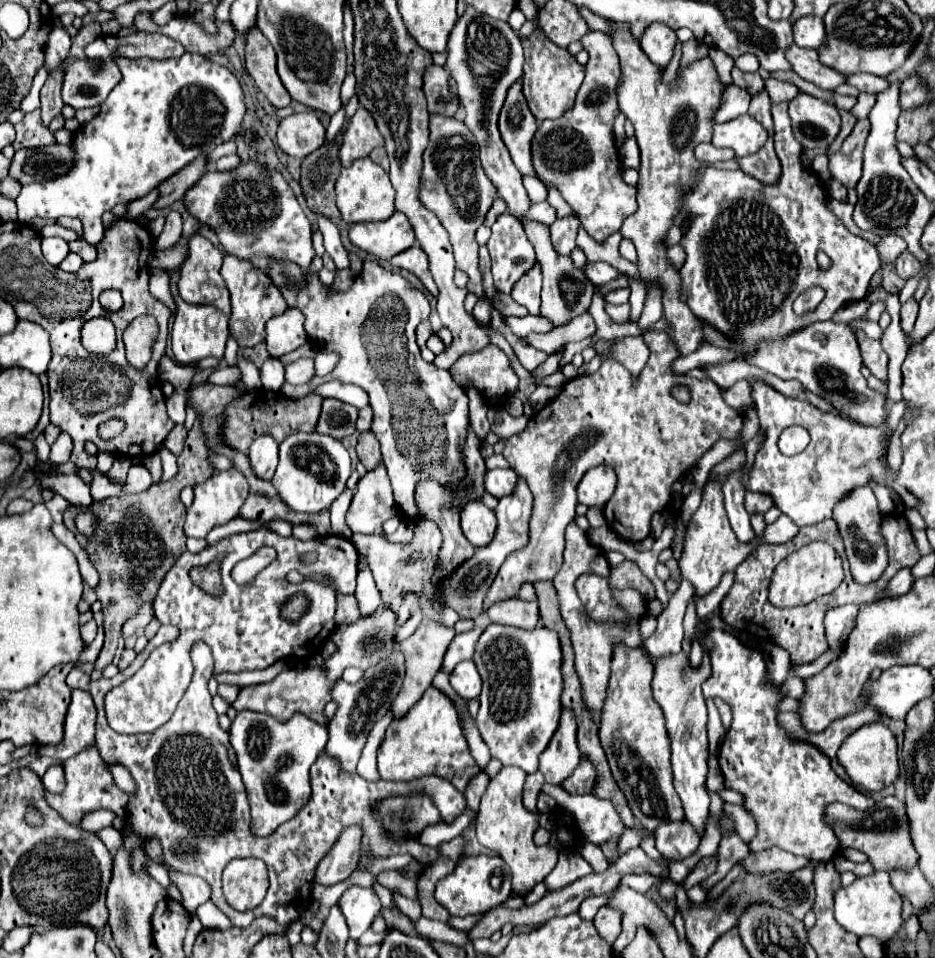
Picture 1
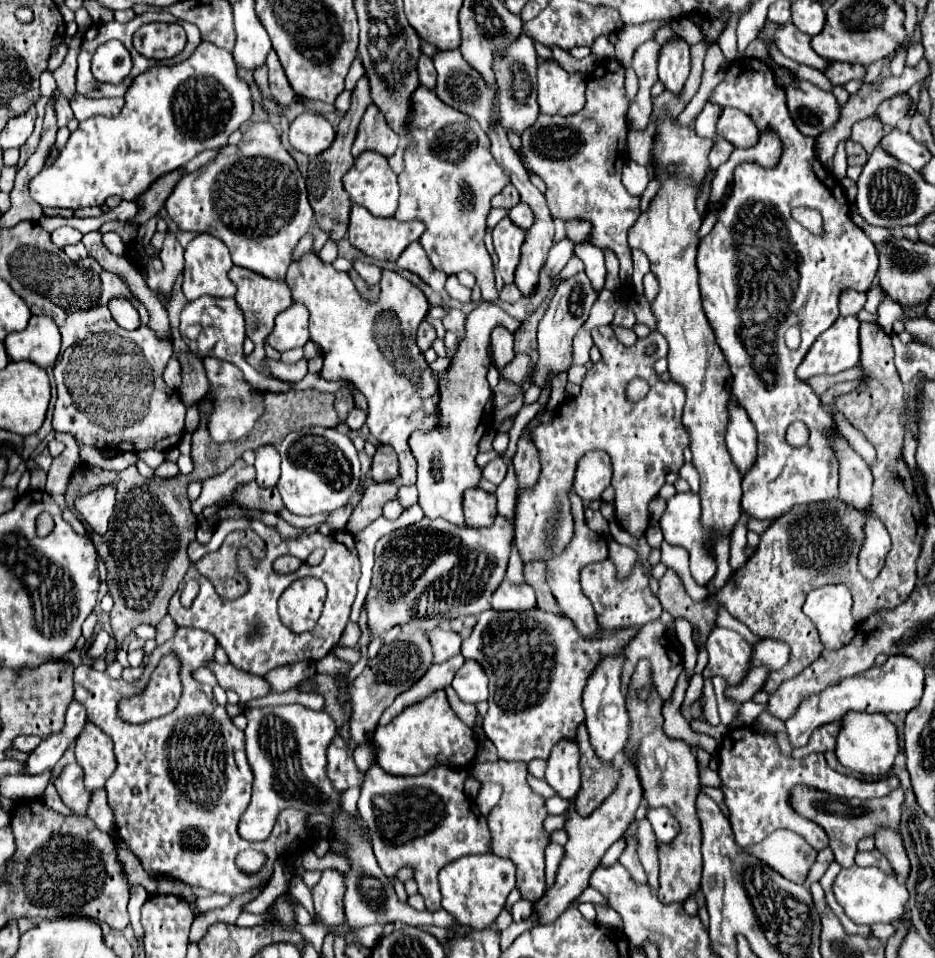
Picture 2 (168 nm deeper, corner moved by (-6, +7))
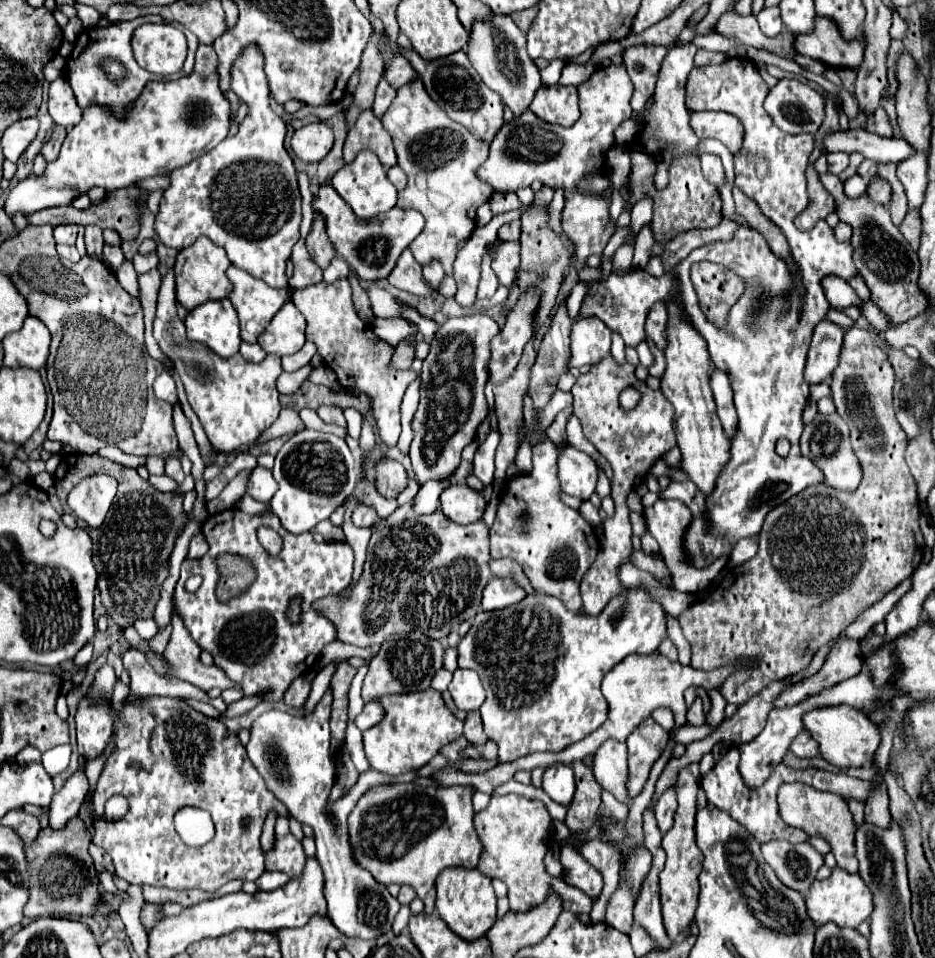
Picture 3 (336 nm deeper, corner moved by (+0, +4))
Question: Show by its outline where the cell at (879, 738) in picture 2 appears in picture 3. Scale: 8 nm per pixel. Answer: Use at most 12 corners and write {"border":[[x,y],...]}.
{"border":[[849,705],[807,711],[821,757],[841,769],[869,765],[879,727]]}

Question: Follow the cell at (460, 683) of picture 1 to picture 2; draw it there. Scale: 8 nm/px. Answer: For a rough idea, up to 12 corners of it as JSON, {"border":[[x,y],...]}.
{"border":[[467,660],[453,678],[463,702],[487,700],[487,676]]}

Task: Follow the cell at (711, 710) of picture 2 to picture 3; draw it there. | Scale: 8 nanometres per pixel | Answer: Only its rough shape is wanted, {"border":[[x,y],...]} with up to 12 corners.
{"border":[[697,697],[687,709],[687,725],[705,725],[703,703]]}

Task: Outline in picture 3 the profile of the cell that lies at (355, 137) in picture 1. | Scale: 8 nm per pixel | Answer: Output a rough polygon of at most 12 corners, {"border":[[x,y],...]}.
{"border":[[363,111],[349,129],[343,159],[377,153],[385,167],[397,163],[393,141],[373,111]]}

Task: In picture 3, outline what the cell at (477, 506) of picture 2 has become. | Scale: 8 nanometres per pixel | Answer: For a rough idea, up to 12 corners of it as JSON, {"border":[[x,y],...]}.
{"border":[[457,483],[441,493],[451,521],[469,525],[483,517],[479,491]]}

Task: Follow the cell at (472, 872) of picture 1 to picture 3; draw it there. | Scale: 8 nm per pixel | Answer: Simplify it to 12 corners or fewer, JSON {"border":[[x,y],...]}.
{"border":[[477,869],[437,877],[437,915],[465,941],[497,919],[491,879]]}

